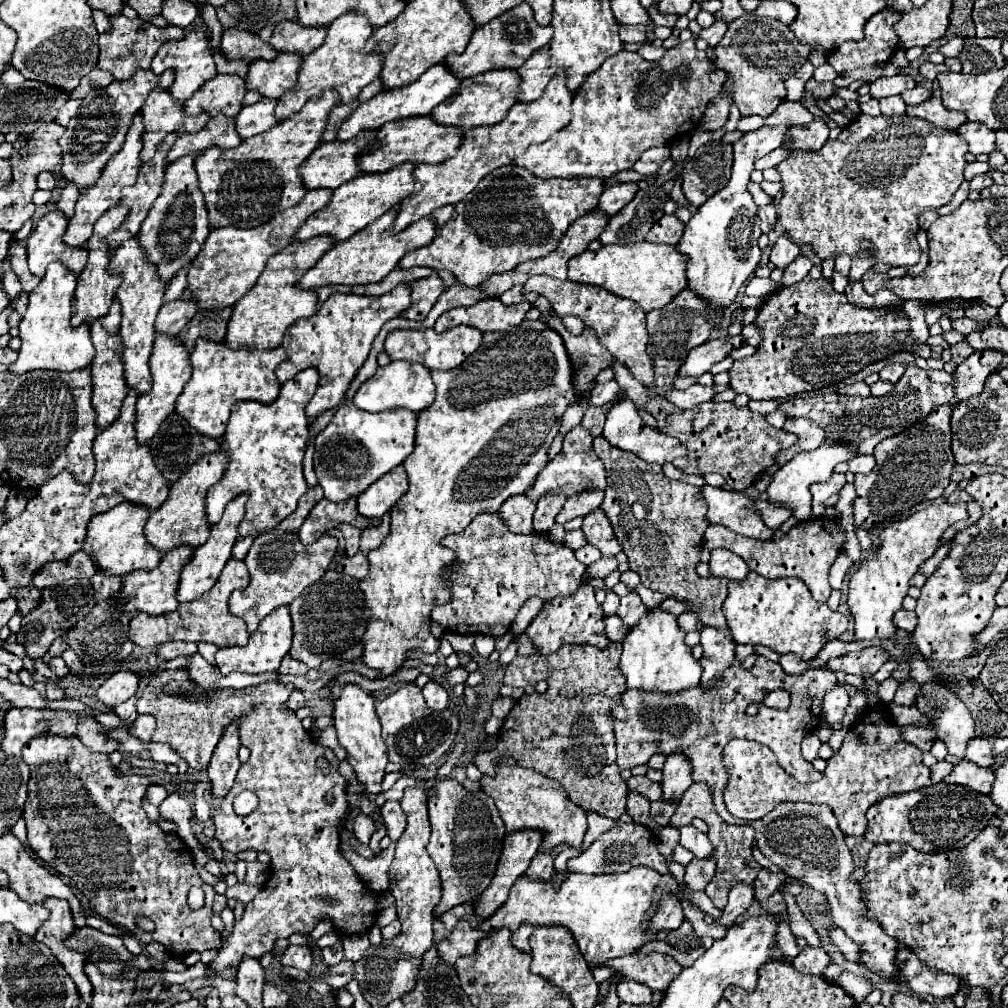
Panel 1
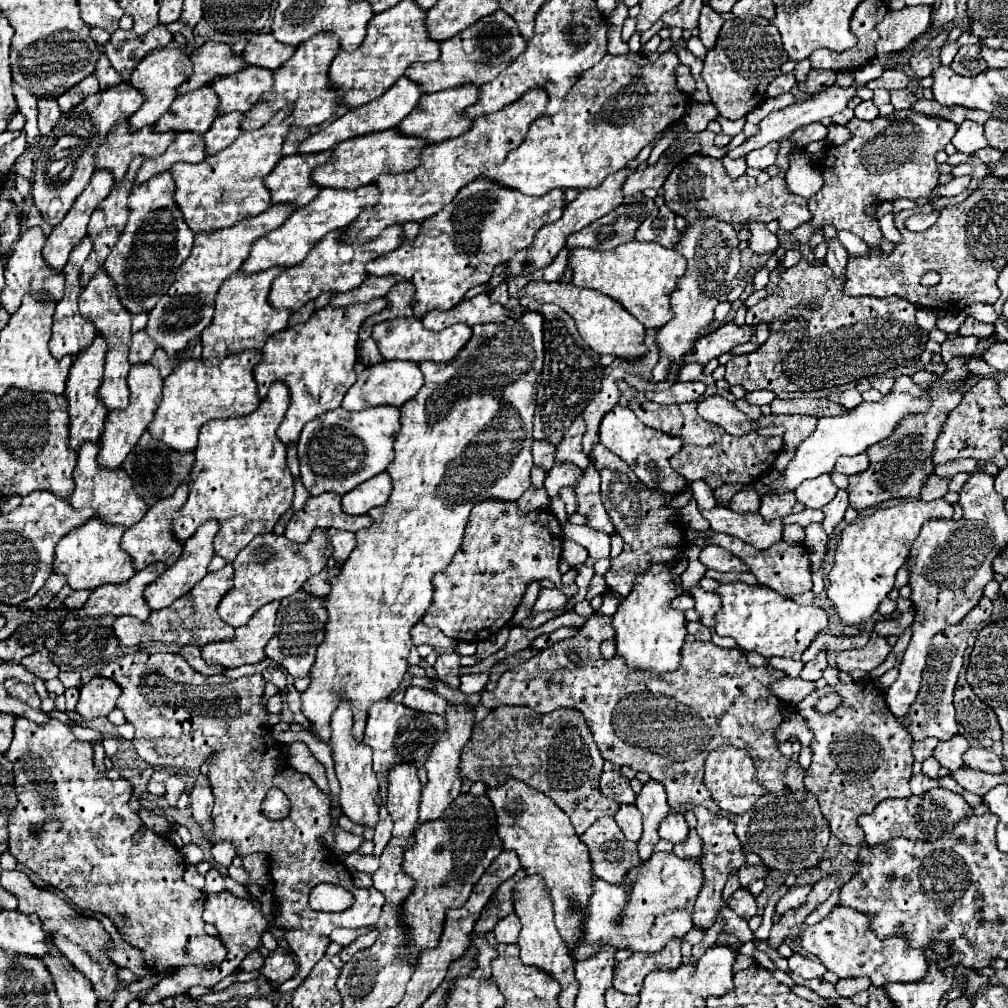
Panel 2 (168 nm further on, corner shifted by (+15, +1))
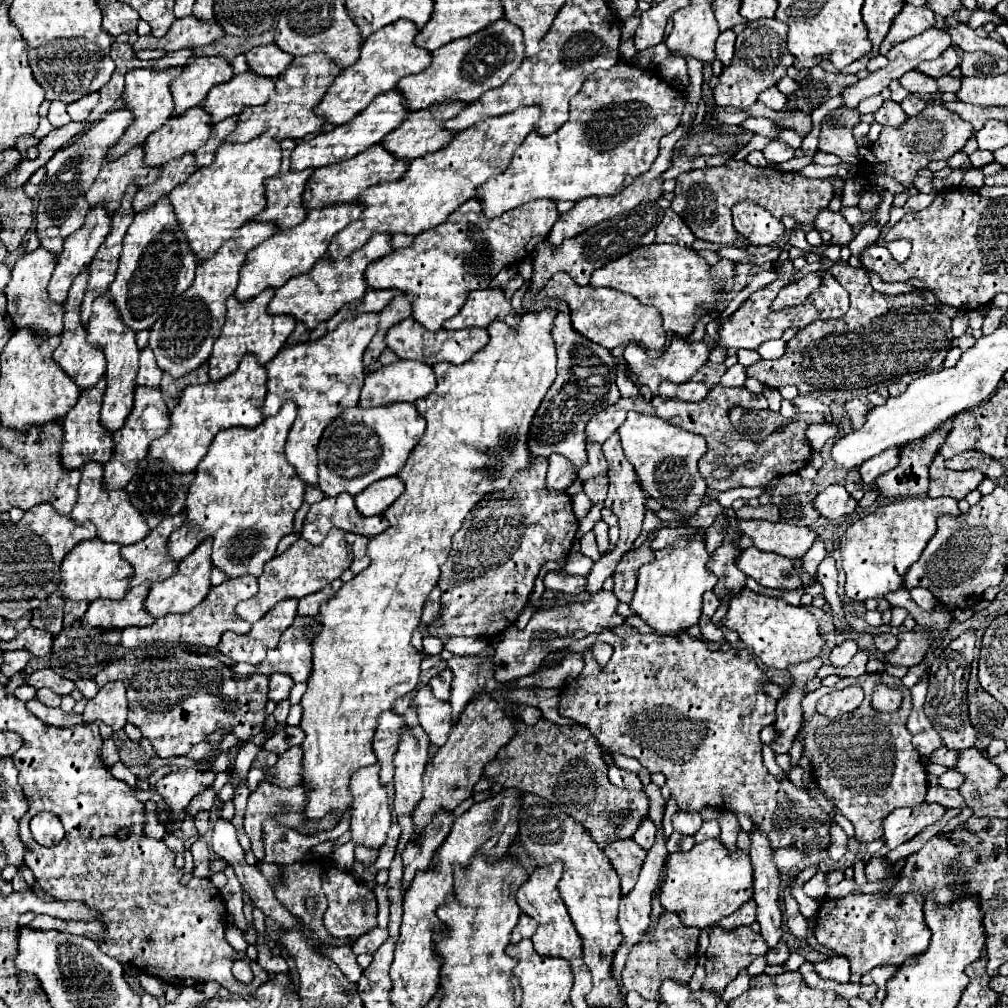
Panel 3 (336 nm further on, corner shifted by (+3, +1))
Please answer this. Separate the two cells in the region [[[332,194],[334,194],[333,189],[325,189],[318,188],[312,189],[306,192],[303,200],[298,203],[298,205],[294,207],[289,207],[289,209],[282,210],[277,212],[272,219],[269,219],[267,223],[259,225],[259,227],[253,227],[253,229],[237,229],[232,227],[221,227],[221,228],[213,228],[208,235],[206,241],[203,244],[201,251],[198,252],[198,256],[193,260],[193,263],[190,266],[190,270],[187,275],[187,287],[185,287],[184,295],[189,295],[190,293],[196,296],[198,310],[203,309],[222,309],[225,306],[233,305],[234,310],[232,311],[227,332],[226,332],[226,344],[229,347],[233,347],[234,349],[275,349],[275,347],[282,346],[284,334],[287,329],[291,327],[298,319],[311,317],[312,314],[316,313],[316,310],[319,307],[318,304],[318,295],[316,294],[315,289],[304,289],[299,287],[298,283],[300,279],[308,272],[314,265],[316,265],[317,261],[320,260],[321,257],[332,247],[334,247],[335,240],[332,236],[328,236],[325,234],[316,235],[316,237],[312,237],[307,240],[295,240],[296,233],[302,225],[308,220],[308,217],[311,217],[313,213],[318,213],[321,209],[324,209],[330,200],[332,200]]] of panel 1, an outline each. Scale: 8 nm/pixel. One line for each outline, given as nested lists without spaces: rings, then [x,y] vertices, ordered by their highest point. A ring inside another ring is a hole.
[[[318,188],[306,192],[303,200],[294,207],[277,212],[267,223],[253,227],[253,229],[237,229],[232,227],[213,228],[203,244],[198,256],[193,260],[187,275],[187,287],[184,295],[190,293],[196,296],[198,310],[222,309],[225,306],[236,304],[236,301],[246,295],[256,284],[260,274],[264,272],[268,260],[277,253],[283,252],[295,240],[296,233],[313,213],[324,209],[332,200],[333,189]]]
[[[325,234],[307,240],[294,240],[287,249],[277,253],[260,274],[256,284],[233,304],[227,332],[226,344],[234,349],[275,349],[282,346],[284,334],[298,319],[311,317],[319,307],[315,289],[299,287],[300,279],[332,247],[335,240]]]

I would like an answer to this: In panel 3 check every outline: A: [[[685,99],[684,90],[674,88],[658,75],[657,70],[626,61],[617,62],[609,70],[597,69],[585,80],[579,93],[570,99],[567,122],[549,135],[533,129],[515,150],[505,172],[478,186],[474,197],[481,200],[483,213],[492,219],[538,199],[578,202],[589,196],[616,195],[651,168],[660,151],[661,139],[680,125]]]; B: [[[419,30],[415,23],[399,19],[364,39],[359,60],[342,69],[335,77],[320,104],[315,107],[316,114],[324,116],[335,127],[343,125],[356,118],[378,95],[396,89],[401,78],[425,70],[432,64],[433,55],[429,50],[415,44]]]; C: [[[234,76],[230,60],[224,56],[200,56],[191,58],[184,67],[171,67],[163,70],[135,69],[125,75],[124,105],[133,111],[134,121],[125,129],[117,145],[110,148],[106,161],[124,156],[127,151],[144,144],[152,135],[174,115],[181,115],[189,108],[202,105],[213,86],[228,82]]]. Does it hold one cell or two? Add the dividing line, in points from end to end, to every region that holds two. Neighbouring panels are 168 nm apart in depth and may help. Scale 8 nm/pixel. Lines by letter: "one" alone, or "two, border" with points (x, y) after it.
A: one
B: one
C: two, border (183, 67), (180, 74), (168, 86), (173, 100), (174, 114)

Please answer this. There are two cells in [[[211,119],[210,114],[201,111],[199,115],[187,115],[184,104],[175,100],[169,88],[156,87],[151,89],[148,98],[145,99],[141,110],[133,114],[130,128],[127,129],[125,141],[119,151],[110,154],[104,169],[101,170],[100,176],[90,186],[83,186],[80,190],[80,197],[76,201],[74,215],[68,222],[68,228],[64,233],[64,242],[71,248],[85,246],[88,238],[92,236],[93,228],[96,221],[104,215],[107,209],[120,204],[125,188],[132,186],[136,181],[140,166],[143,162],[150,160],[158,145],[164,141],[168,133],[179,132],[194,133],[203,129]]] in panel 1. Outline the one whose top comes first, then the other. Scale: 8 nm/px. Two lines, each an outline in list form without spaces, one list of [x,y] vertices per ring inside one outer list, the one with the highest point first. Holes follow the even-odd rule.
[[[160,86],[151,89],[141,107],[141,113],[144,119],[144,148],[140,160],[143,162],[153,157],[153,153],[168,133],[194,133],[203,129],[211,119],[206,111],[195,116],[187,115],[184,104],[172,97],[169,88]]]
[[[139,110],[136,114],[133,114],[123,146],[119,151],[110,154],[104,169],[101,170],[100,176],[97,177],[96,181],[90,186],[83,186],[80,190],[80,197],[76,201],[74,215],[68,222],[67,231],[64,233],[63,240],[65,244],[70,245],[71,248],[85,246],[88,238],[92,236],[96,221],[99,221],[107,209],[120,204],[125,188],[133,185],[133,182],[136,181],[138,176],[138,172],[140,172],[140,166],[143,164],[143,161],[140,160],[142,148],[144,148],[143,135],[144,119],[141,110]]]

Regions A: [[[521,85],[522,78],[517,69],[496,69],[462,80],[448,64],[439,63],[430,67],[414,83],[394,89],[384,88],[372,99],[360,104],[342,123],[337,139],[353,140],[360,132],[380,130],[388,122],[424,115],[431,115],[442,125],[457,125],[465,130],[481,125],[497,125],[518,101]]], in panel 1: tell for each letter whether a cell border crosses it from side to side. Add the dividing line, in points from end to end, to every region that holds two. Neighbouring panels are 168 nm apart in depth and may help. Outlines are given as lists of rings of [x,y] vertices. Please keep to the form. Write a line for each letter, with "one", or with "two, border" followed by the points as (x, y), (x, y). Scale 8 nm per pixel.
A: two, border (463, 80), (455, 92), (441, 102), (431, 114)

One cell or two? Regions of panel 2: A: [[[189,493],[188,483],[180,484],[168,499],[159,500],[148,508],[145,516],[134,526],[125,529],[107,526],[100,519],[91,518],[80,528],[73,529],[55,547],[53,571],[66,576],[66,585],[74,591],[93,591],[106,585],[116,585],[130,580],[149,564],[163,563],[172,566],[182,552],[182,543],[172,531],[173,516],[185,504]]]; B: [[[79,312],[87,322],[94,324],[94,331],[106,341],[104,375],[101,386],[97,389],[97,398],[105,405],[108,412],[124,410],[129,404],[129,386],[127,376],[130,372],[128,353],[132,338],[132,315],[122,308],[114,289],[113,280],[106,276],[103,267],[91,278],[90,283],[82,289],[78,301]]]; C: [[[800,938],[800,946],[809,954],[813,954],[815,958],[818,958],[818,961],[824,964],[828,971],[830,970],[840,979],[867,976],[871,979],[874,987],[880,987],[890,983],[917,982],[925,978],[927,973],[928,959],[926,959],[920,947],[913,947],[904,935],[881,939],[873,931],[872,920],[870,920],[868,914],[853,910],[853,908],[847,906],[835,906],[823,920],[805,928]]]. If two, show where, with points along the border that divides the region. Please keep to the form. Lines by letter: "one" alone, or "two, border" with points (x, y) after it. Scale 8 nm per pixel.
A: two, border (126, 529), (122, 534), (119, 546), (129, 556), (132, 566), (136, 570)
B: one
C: one

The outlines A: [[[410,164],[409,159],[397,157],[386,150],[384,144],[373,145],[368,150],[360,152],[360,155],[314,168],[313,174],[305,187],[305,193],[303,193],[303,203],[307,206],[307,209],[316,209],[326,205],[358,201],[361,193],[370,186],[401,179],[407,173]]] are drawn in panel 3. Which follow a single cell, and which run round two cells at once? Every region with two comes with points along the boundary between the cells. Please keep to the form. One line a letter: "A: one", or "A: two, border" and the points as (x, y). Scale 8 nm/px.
A: one

